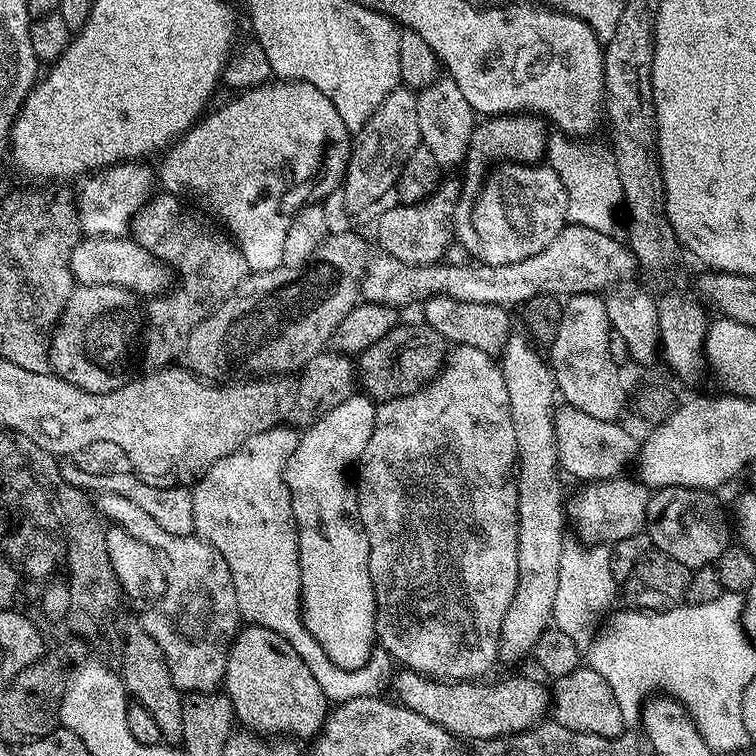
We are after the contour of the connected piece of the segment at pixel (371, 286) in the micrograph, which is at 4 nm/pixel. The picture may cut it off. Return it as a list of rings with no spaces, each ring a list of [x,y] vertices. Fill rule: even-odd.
[[[567,223],[564,229],[534,258],[522,258],[522,262],[506,262],[505,264],[486,264],[475,262],[476,264],[448,264],[441,262],[438,264],[426,264],[423,266],[413,266],[398,262],[392,256],[383,254],[378,258],[369,259],[368,269],[364,271],[364,281],[360,283],[360,291],[363,299],[370,303],[391,304],[401,306],[408,304],[411,300],[423,302],[429,296],[450,296],[462,302],[482,302],[483,304],[499,304],[501,306],[522,306],[530,298],[535,296],[554,296],[557,298],[567,298],[576,296],[579,292],[603,293],[611,290],[617,284],[622,284],[633,279],[632,276],[638,271],[638,263],[632,255],[631,248],[627,243],[616,241],[615,235],[607,236],[598,230],[590,230],[586,226],[578,226],[574,223]]]

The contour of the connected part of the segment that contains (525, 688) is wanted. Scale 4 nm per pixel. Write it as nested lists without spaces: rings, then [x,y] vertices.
[[[401,667],[390,680],[390,692],[405,708],[414,710],[414,714],[422,714],[422,718],[430,718],[430,722],[442,726],[461,741],[483,742],[493,740],[495,736],[524,732],[536,727],[549,715],[549,689],[543,688],[536,680],[516,676],[501,684],[484,683],[488,682],[434,680],[421,672]]]

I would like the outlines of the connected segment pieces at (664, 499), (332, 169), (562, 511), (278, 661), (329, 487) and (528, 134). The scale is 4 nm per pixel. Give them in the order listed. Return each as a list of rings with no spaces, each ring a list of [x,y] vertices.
[[[682,486],[653,491],[646,525],[652,548],[691,570],[715,565],[716,559],[730,547],[730,520],[724,517],[719,502],[712,496],[715,495],[711,491]]]
[[[305,80],[269,82],[263,84],[261,88],[250,88],[233,96],[236,97],[229,104],[222,105],[217,112],[209,111],[207,115],[197,120],[179,140],[163,153],[164,162],[160,166],[160,172],[158,168],[158,184],[163,191],[179,196],[185,202],[191,202],[201,213],[209,212],[210,215],[217,216],[225,224],[223,227],[226,229],[227,235],[239,246],[242,258],[246,258],[249,269],[252,272],[269,272],[282,265],[282,242],[286,242],[286,230],[292,225],[292,217],[300,212],[305,204],[323,201],[325,199],[323,196],[328,196],[335,188],[337,191],[341,187],[344,174],[348,171],[348,158],[352,154],[353,141],[350,139],[348,127],[342,122],[338,112],[334,110],[334,102],[330,102],[330,98],[326,98],[326,94],[322,94],[322,90],[310,86]]]
[[[513,334],[508,337],[502,353],[502,367],[506,378],[507,393],[510,394],[510,410],[516,431],[516,462],[514,483],[518,494],[518,590],[500,631],[500,651],[506,657],[524,656],[533,651],[539,635],[550,626],[554,597],[558,595],[558,566],[562,562],[562,550],[566,543],[564,520],[566,521],[566,496],[560,493],[562,469],[556,445],[556,417],[554,409],[558,404],[556,379],[552,377],[549,361],[535,352],[533,341],[527,335]]]
[[[248,624],[236,633],[235,640],[228,646],[228,661],[224,671],[223,691],[232,699],[232,711],[245,729],[257,734],[275,734],[280,738],[296,738],[292,736],[320,735],[322,722],[327,720],[330,711],[329,701],[321,697],[322,686],[310,674],[306,662],[298,658],[298,654],[288,645],[286,638],[274,634],[274,630],[266,630],[257,624]]]
[[[353,394],[346,398],[329,413],[323,414],[312,425],[305,427],[299,433],[300,441],[294,450],[294,454],[290,454],[288,465],[284,471],[284,481],[290,490],[290,498],[292,499],[292,509],[294,510],[294,518],[296,519],[296,533],[298,534],[298,562],[300,563],[300,577],[302,578],[302,590],[300,591],[300,610],[304,617],[304,625],[314,639],[318,642],[318,646],[322,646],[322,650],[326,650],[326,658],[330,658],[330,662],[334,662],[334,666],[342,666],[348,672],[353,672],[356,668],[364,667],[365,662],[372,656],[373,648],[377,647],[376,638],[376,599],[374,598],[374,586],[370,578],[370,566],[368,559],[370,558],[370,546],[368,539],[364,533],[364,528],[360,525],[360,511],[356,505],[356,493],[353,485],[350,483],[350,472],[348,476],[348,467],[355,465],[359,461],[360,455],[366,450],[366,442],[370,442],[370,434],[374,434],[374,422],[376,421],[376,410],[378,404],[370,396],[363,394]]]
[[[530,114],[491,117],[477,125],[472,132],[467,157],[462,165],[464,176],[462,175],[460,196],[454,210],[453,237],[458,244],[461,243],[472,254],[479,253],[478,234],[475,233],[472,220],[473,208],[484,188],[491,162],[539,163],[547,153],[547,137],[548,128],[545,121]]]

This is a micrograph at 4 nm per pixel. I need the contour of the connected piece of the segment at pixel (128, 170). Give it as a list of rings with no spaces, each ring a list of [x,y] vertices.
[[[121,162],[89,175],[78,188],[76,222],[84,236],[124,236],[138,210],[153,195],[154,172],[144,162]]]

